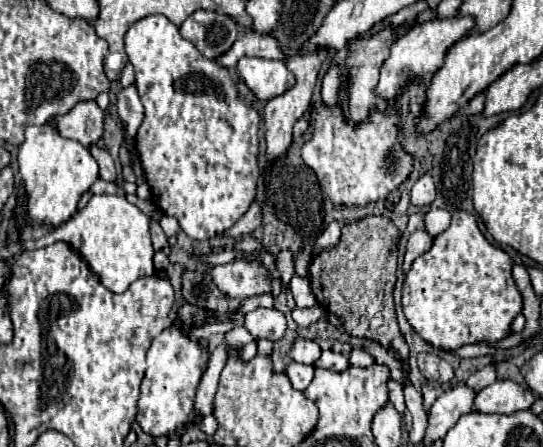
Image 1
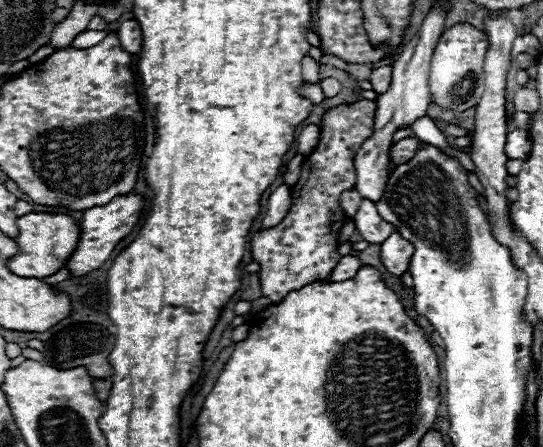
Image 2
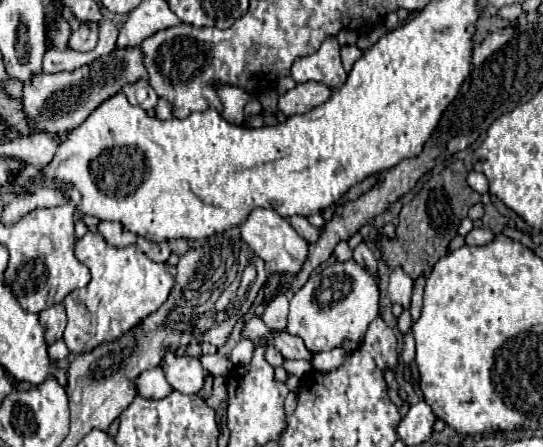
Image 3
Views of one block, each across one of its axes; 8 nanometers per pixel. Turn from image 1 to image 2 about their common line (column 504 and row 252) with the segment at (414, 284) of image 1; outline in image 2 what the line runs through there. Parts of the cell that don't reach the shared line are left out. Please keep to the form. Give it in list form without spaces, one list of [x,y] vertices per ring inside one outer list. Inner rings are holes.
[[[360,100],[352,106],[338,106],[324,116],[320,142],[310,156],[302,162],[298,184],[292,186],[292,206],[286,218],[252,238],[252,256],[260,264],[262,294],[278,304],[288,292],[300,290],[306,284],[322,282],[330,276],[340,260],[338,232],[348,222],[348,216],[340,208],[340,194],[356,186],[354,156],[366,138],[372,136],[376,104],[372,100]]]

